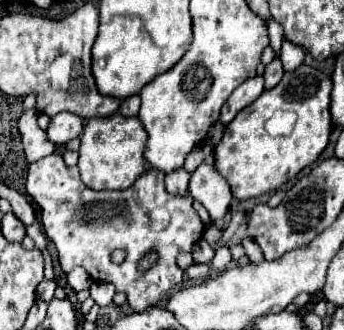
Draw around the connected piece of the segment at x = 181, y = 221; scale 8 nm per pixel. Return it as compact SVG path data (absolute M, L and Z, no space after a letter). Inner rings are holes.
M52 154L30 164L26 194L40 208L44 232L56 244L62 270L70 272L82 266L92 280L112 282L118 292L126 294L134 312L158 306L158 302L182 282L176 256L180 252L190 252L192 244L200 240L204 232L204 224L192 208L192 196L188 192L168 194L164 188L164 172L154 168L146 170L128 190L96 192L82 184L78 166L70 168L64 164L62 156ZM152 248L160 254L160 260L148 272L140 272L138 262ZM114 250L126 252L122 264L110 260Z

